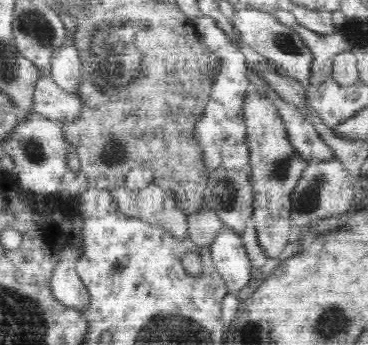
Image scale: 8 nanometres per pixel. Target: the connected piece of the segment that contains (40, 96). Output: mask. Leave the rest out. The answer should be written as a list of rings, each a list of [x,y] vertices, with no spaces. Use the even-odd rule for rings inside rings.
[[[40,74],[33,96],[32,111],[59,123],[79,119],[82,108],[76,93],[61,89],[49,76]]]

